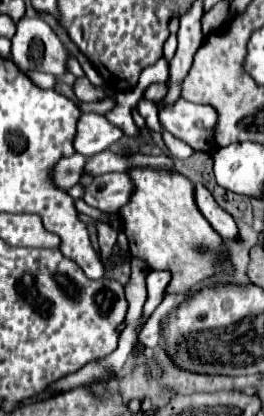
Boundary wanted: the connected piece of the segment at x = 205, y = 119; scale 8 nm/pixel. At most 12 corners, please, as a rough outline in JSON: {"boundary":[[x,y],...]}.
{"boundary":[[177,102],[159,108],[167,132],[195,152],[213,148],[211,106]]}

